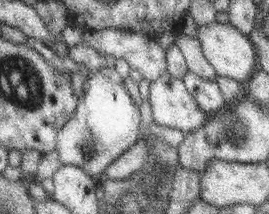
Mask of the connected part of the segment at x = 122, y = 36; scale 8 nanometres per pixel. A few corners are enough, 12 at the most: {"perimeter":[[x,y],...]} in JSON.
{"perimeter":[[83,32],[81,44],[125,60],[149,82],[167,72],[166,52],[143,32]]}

